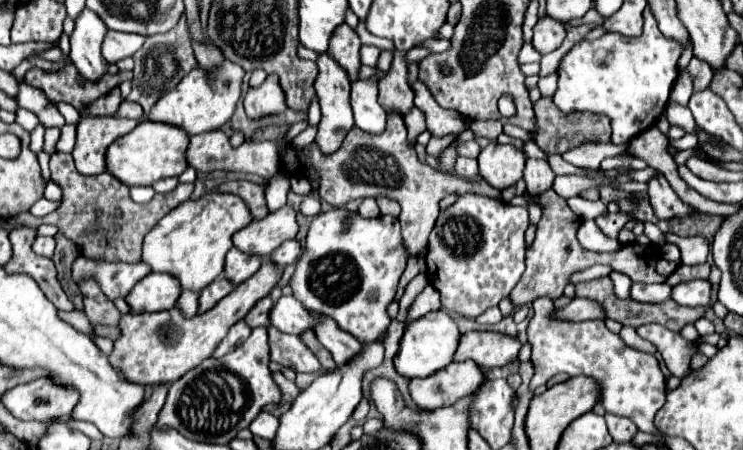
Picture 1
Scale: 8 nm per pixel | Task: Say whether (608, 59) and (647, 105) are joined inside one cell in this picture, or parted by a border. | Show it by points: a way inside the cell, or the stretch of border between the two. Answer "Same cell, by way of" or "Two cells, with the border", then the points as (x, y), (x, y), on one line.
Same cell, by way of (629, 82)

